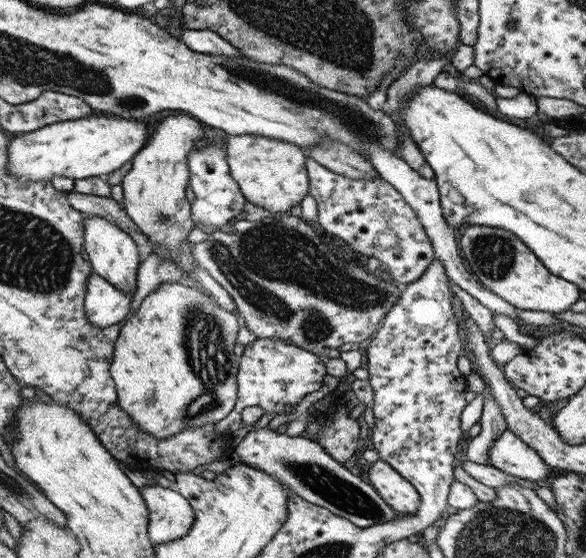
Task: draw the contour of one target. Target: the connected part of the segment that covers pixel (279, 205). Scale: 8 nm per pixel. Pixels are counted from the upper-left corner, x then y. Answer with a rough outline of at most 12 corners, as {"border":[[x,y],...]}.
{"border":[[225,136],[246,201],[287,215],[307,194],[301,147]]}

